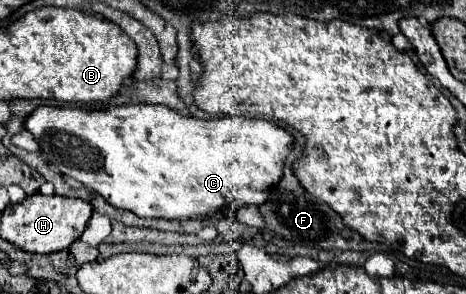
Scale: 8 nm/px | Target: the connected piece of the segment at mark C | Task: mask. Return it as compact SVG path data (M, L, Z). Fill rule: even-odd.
M138 103L138 105L120 105L120 107L108 107L108 109L100 109L100 111L86 111L80 107L48 107L48 105L40 105L38 109L34 109L26 119L24 119L24 127L34 135L36 143L40 145L40 151L44 151L48 155L48 163L54 165L62 175L68 175L76 181L80 181L84 187L100 193L108 203L120 207L120 209L128 209L132 213L136 213L138 217L152 217L152 219L188 219L188 217L212 217L218 211L234 211L236 207L244 207L244 205L262 205L268 197L268 189L276 187L280 177L282 177L282 165L286 155L292 149L292 137L290 133L286 133L282 127L270 123L270 121L262 121L262 119L248 119L248 117L222 117L222 119L194 119L194 117L182 117L176 111L172 111L166 105L146 105L146 103Z

